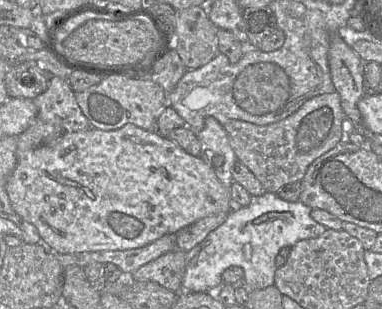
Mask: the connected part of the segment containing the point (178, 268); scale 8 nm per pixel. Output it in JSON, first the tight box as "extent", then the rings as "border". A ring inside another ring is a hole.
{"extent":[132,249,186,293],"border":[[[174,249],[132,273],[134,281],[156,282],[175,293],[182,292],[182,279],[186,270],[186,252]]]}

